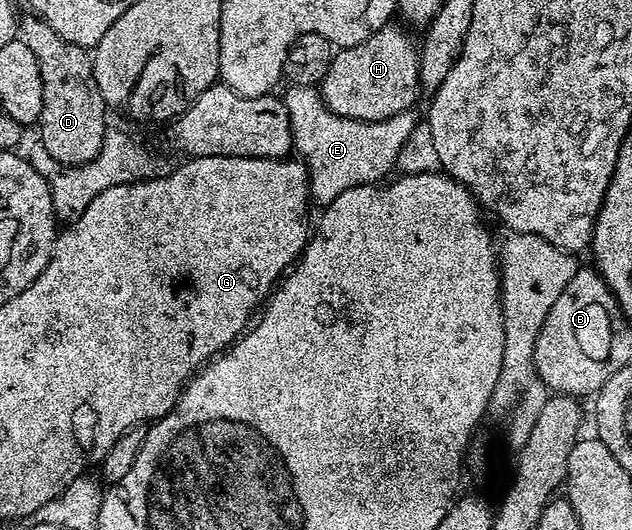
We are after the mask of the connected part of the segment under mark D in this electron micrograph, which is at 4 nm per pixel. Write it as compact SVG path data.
M35 16L19 19L18 36L34 52L38 69L42 71L42 116L38 133L42 144L46 144L46 152L60 166L81 166L94 160L106 133L106 107L102 92L98 92L98 80L94 80L92 54L85 47L62 40L50 24Z

